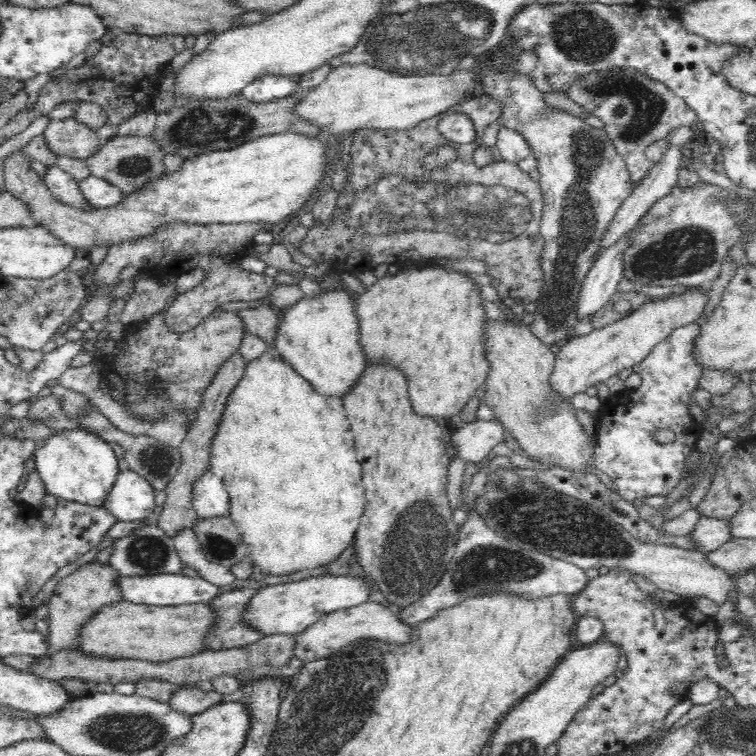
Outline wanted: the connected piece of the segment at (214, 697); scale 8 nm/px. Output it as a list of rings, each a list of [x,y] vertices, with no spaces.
[[[182,686],[181,689],[173,695],[169,704],[177,712],[188,713],[188,715],[192,716],[205,712],[208,708],[223,702],[223,696],[215,692],[214,689],[208,692],[196,686]]]

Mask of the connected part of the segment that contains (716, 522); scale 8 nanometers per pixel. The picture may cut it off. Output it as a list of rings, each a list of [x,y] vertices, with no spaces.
[[[699,515],[698,522],[689,535],[694,541],[693,549],[689,550],[702,554],[716,550],[733,537],[727,519],[715,519],[704,515]]]

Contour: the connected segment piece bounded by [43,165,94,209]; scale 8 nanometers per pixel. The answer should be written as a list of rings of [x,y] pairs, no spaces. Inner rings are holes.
[[[57,165],[47,168],[43,181],[58,201],[80,209],[94,208],[85,201],[85,196],[80,192],[78,180],[72,178],[70,174],[61,170]]]

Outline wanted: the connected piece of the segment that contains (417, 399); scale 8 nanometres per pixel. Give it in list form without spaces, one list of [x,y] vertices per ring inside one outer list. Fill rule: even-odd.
[[[424,262],[418,266],[413,266],[410,269],[399,267],[397,273],[390,275],[386,274],[380,280],[377,280],[374,285],[365,289],[365,292],[359,296],[355,296],[355,309],[358,313],[358,324],[360,327],[360,345],[366,352],[366,356],[374,362],[388,362],[398,366],[406,378],[408,378],[408,386],[410,386],[410,400],[414,410],[420,416],[430,416],[434,420],[437,418],[458,419],[458,414],[464,408],[464,405],[474,397],[476,390],[484,388],[490,364],[484,353],[484,324],[486,324],[487,316],[482,305],[482,296],[480,295],[480,285],[464,271],[447,270],[445,267],[432,265],[430,262]]]

